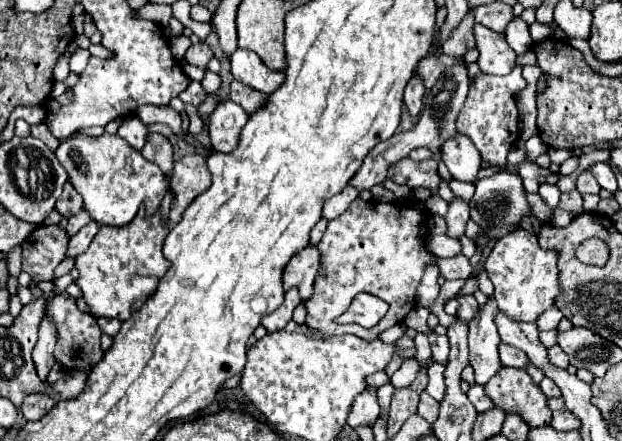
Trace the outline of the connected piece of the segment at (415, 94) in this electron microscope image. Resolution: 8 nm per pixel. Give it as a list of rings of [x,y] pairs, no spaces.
[[[411,77],[411,81],[405,87],[405,97],[403,97],[403,103],[407,105],[407,111],[409,111],[411,117],[417,117],[421,113],[421,109],[423,109],[423,93],[425,93],[425,87],[423,87],[421,79]]]

